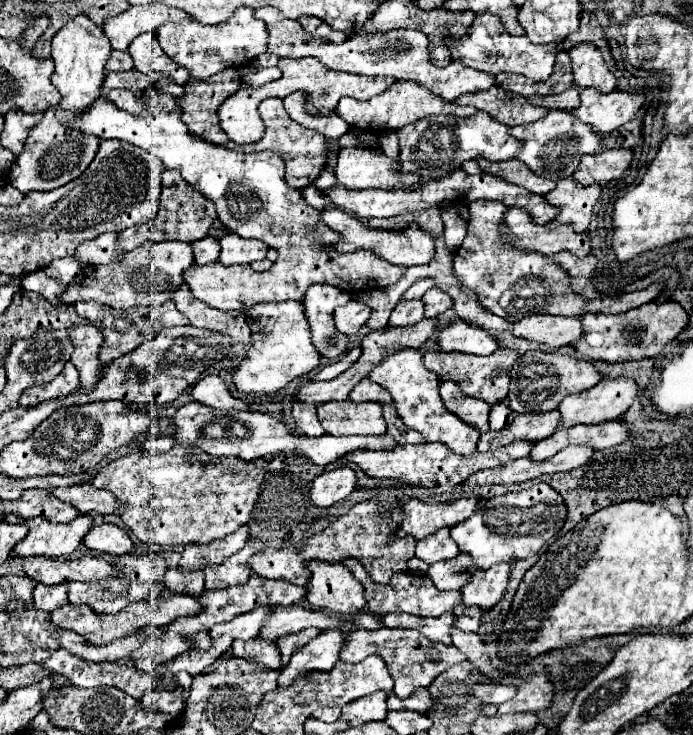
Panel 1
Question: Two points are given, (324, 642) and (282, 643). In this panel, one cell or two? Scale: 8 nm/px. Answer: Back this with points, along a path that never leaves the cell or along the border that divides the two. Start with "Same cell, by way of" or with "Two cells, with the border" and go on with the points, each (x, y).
Two cells, with the border (283, 667), (289, 664), (291, 657), (302, 646), (308, 644), (321, 631)

